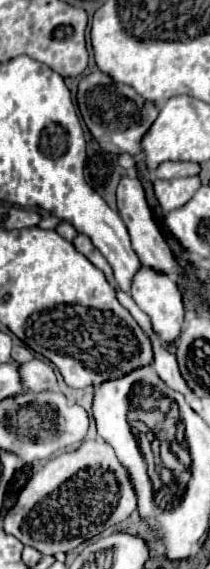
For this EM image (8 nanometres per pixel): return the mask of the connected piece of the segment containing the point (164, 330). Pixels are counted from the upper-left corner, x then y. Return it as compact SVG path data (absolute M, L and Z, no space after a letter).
M142 268L134 276L130 296L134 298L138 308L150 316L152 328L156 330L156 334L162 342L174 344L180 338L182 326L184 326L184 304L182 304L182 292L178 290L178 282L172 276L164 276L150 268Z

